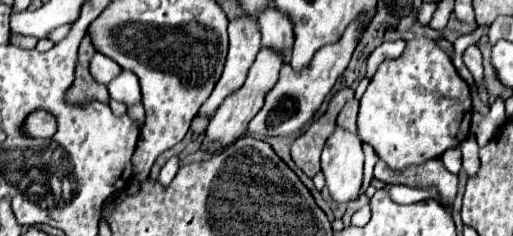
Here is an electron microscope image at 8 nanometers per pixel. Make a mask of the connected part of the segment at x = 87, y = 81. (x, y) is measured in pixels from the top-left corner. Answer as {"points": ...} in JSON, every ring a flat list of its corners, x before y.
{"points":[[88,35,80,45,76,79,70,85,70,89,66,91,66,101,72,105,86,105,92,101,102,101,102,103,110,101,110,93,106,85,100,85,90,75,90,59,94,57,94,53,96,53,96,47,92,45,92,37]]}

